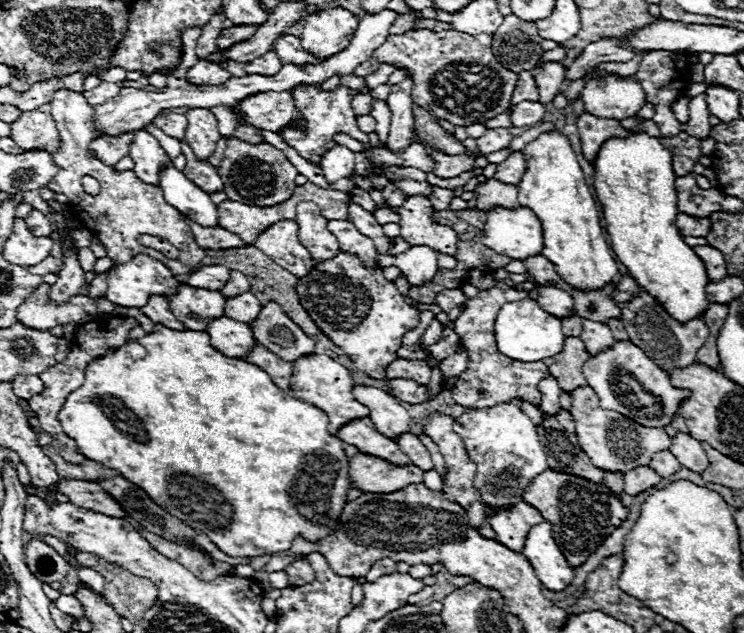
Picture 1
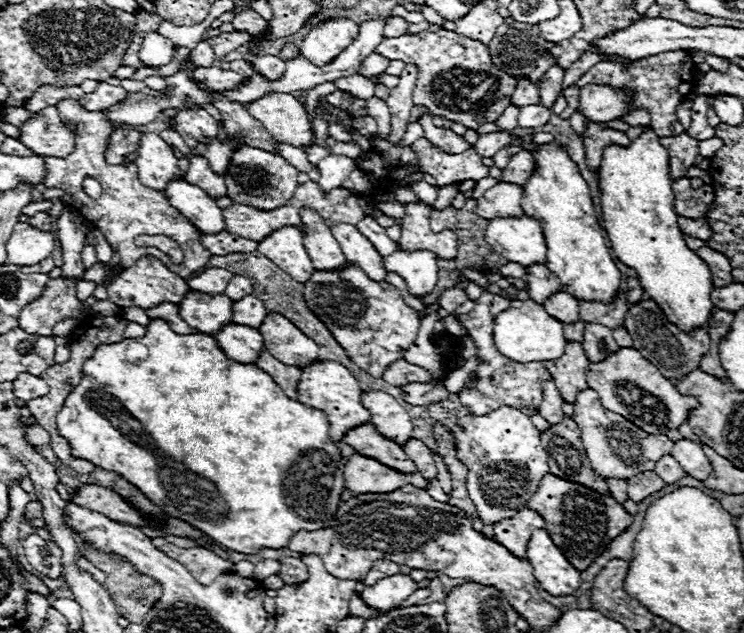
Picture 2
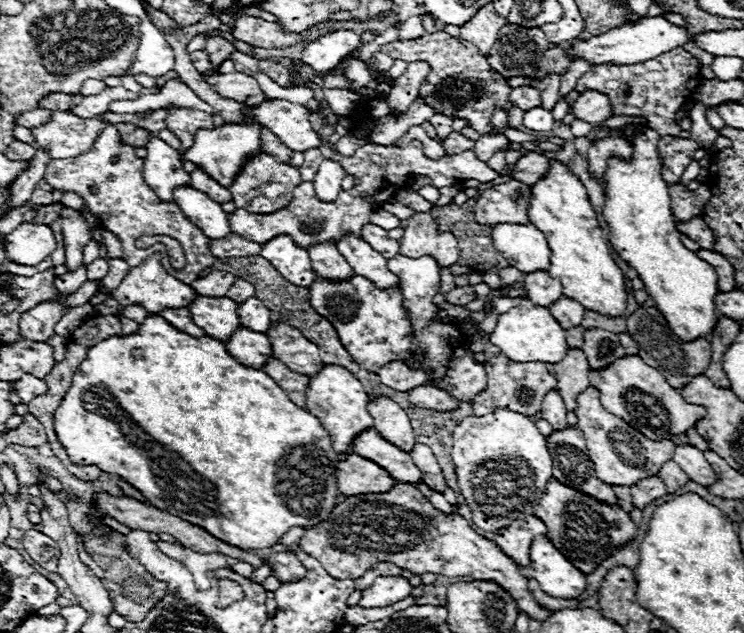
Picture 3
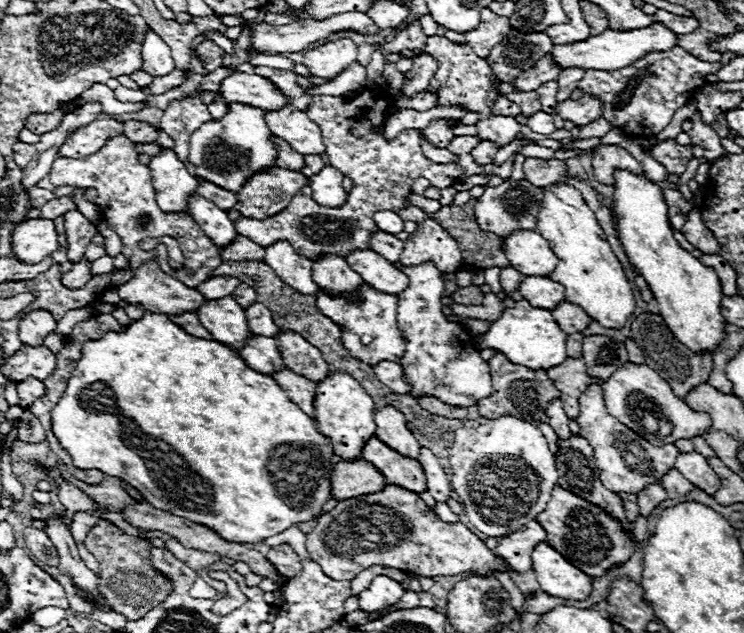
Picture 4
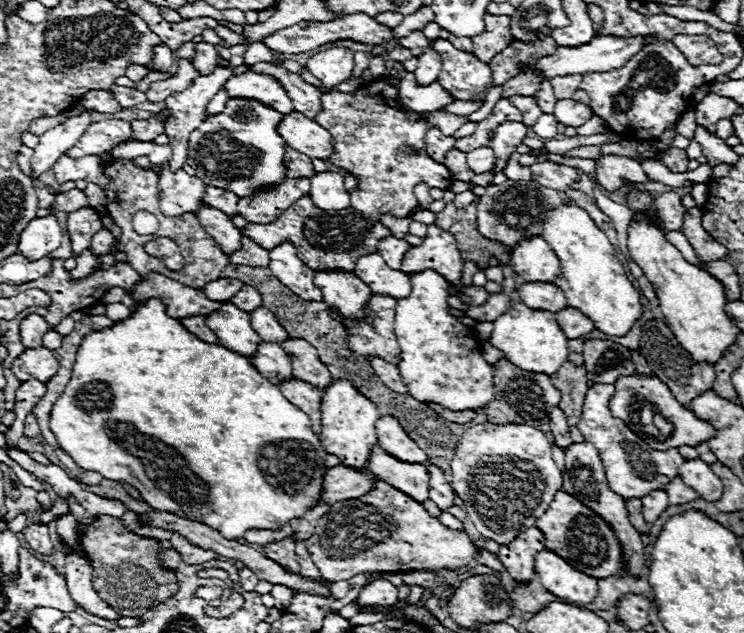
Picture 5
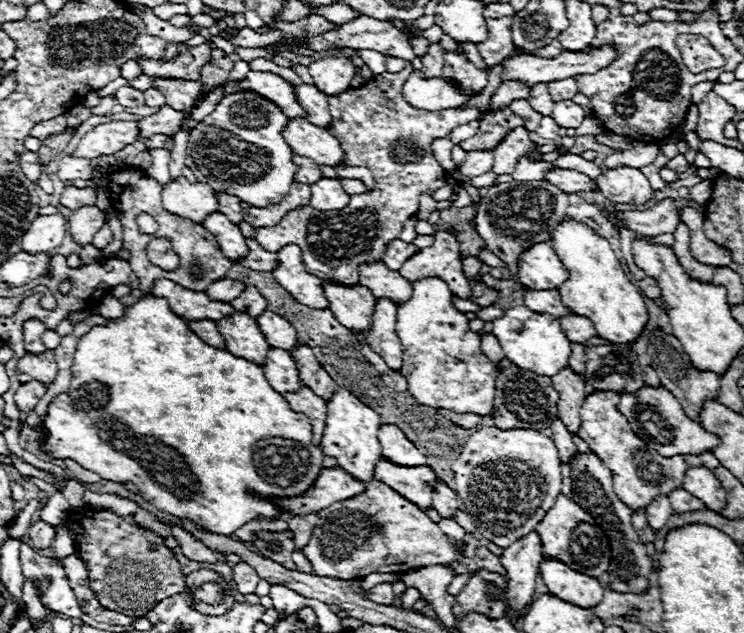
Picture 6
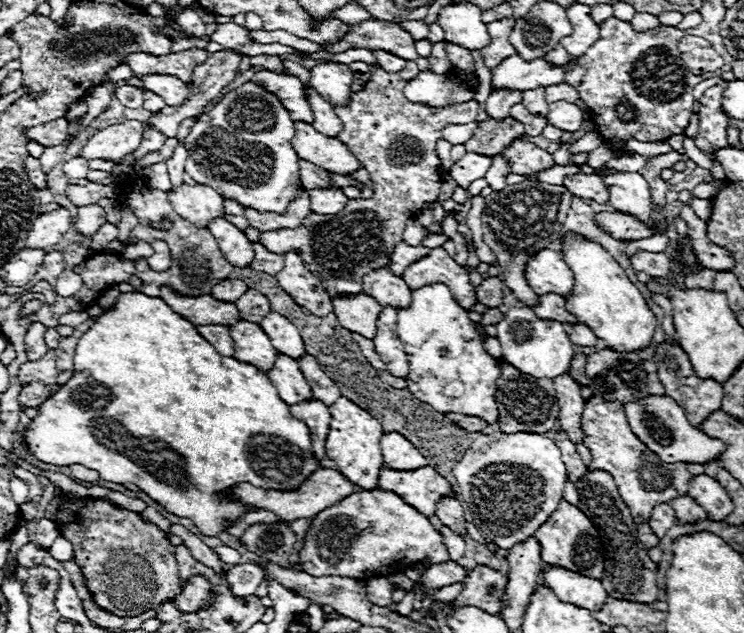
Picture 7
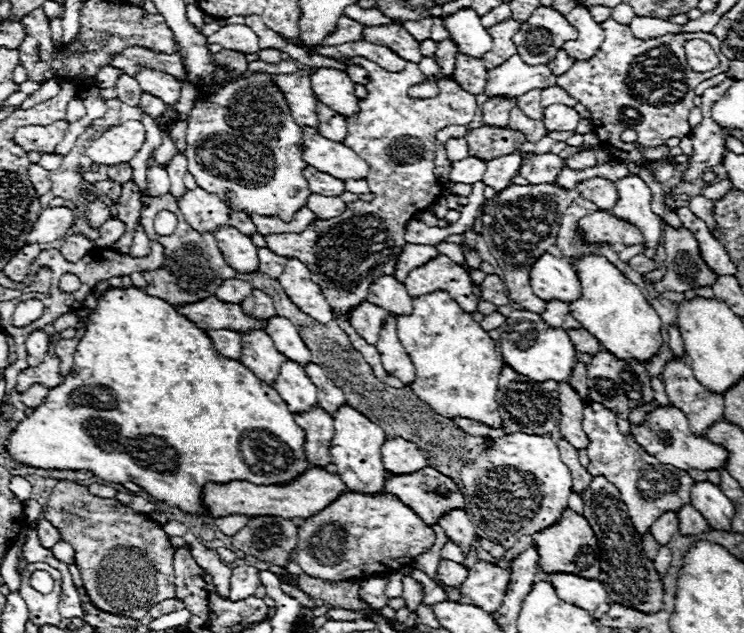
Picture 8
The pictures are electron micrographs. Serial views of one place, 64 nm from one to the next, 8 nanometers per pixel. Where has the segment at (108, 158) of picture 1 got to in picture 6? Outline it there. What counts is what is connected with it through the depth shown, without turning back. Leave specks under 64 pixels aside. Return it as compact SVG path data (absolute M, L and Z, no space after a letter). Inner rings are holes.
M162 106L156 114L138 120L140 138L146 140L146 138L150 138L150 136L154 136L154 134L172 136L172 132L178 128L180 120L182 120L182 114L178 114L178 112L172 110L170 106Z

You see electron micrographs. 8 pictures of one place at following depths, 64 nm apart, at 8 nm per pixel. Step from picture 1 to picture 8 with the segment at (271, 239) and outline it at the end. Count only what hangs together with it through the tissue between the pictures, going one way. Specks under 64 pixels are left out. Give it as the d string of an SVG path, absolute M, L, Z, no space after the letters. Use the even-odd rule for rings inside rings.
M288 258L286 270L278 278L278 282L286 290L288 298L304 314L318 318L318 322L330 322L332 308L330 308L326 296L322 294L320 286L312 280L310 270L298 258Z

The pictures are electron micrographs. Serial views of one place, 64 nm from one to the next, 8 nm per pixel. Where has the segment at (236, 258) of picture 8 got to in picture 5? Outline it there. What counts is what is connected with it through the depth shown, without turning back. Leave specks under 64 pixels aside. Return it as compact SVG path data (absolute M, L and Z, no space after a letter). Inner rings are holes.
M204 204L198 208L196 218L202 224L202 228L218 242L218 246L222 246L222 252L230 254L230 250L238 250L242 234L224 212Z

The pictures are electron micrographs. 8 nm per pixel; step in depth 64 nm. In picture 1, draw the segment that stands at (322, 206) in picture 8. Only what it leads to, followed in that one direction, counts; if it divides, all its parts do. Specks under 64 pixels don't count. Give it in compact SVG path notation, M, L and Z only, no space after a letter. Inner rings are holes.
M336 144L334 148L326 150L322 156L320 168L324 172L324 178L328 182L336 182L340 178L346 178L354 170L354 152L342 144Z

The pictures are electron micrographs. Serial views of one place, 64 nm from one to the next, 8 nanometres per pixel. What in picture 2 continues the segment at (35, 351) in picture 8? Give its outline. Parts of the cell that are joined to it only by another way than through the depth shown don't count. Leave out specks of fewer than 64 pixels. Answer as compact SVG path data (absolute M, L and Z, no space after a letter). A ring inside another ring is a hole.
M56 278L48 280L38 300L24 306L18 322L22 330L30 330L30 334L52 334L52 328L66 318L86 320L90 312L84 306L86 302L76 298L76 282Z

